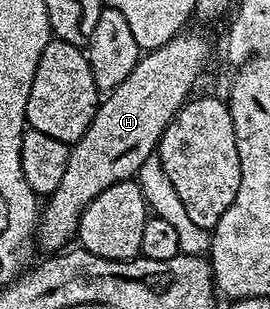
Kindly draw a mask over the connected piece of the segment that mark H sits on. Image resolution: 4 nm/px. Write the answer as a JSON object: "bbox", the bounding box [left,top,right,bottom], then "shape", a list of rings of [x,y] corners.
{"bbox":[36,35,210,253],"shape":[[[186,35],[174,36],[164,46],[147,51],[128,78],[105,93],[88,130],[70,149],[64,182],[56,186],[41,209],[36,244],[43,253],[61,253],[77,237],[78,223],[87,206],[108,186],[135,179],[157,153],[164,130],[191,99],[190,91],[210,60],[209,42],[202,36]]]}

